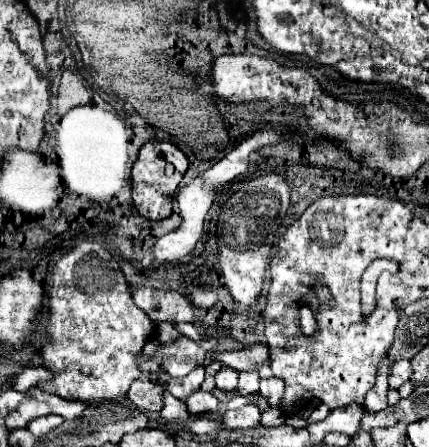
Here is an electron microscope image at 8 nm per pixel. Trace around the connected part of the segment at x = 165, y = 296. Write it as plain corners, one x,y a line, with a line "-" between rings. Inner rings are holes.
136,287
134,301
140,309
144,309
152,319
158,321
192,321
194,307
192,303
174,289
154,289
154,287

